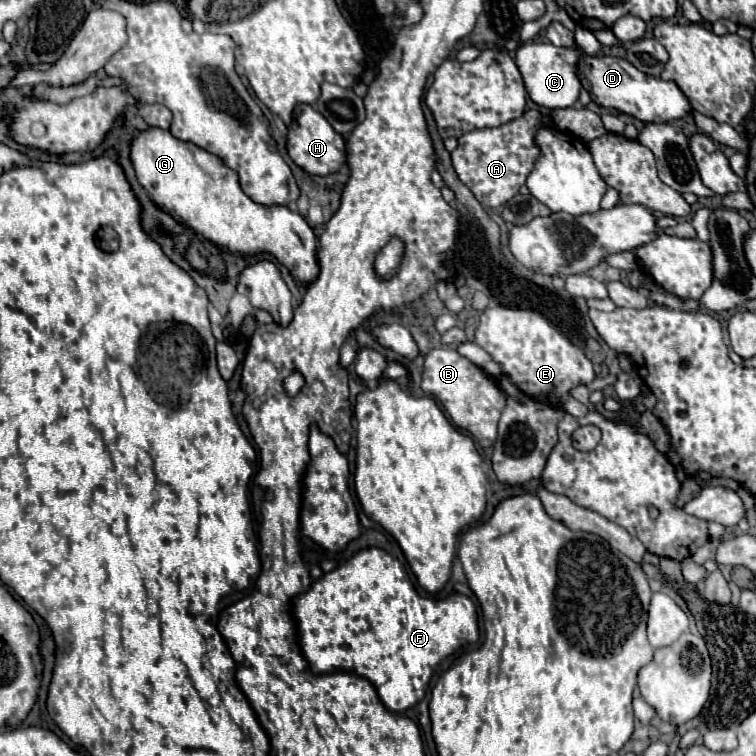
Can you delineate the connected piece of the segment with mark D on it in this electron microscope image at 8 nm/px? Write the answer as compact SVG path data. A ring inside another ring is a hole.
M616 56L584 58L580 60L580 78L582 76L590 82L588 90L598 106L614 108L642 122L672 122L692 112L688 98L674 82L646 76L644 72L636 70L630 62L626 62L624 58L616 58ZM582 68L584 68L584 74L582 74Z

